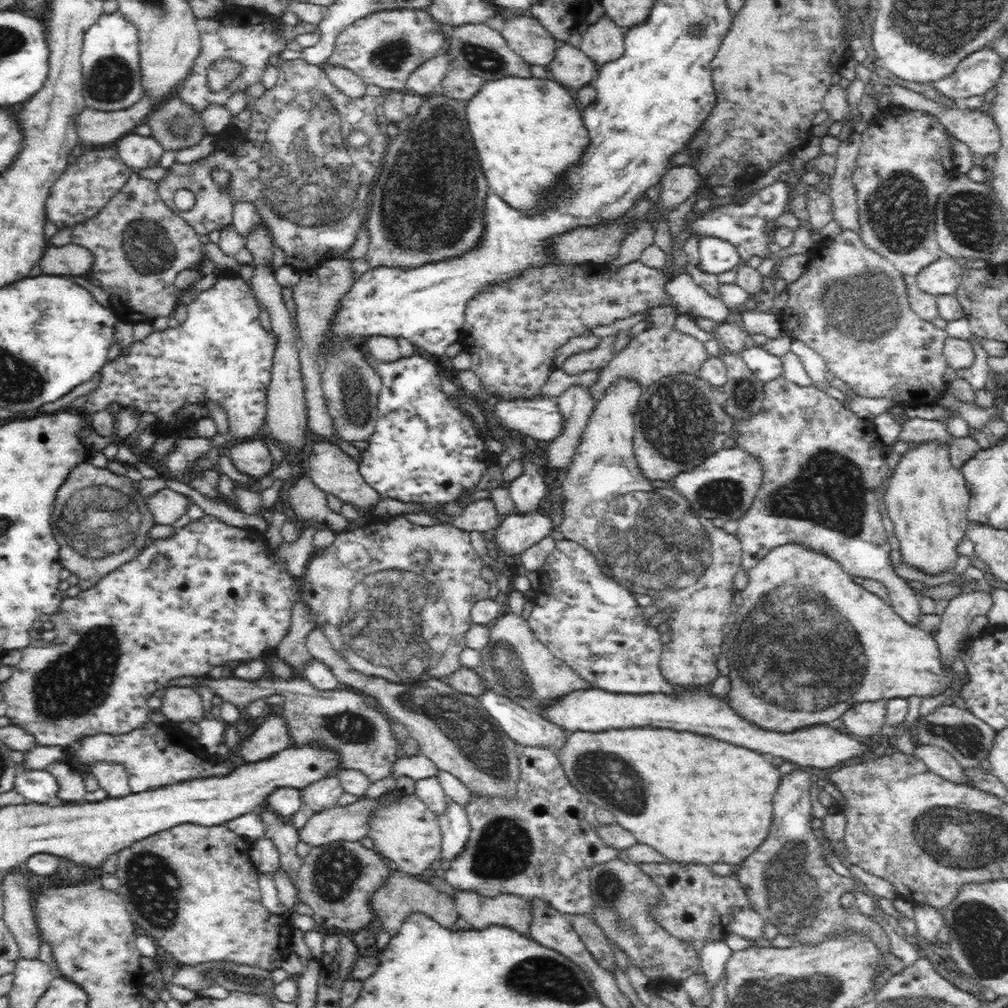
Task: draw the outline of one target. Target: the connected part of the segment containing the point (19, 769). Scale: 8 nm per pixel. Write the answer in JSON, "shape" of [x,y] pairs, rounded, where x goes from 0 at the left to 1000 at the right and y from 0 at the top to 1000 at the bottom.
{"shape":[[[23,757],[16,760],[14,786],[21,788],[28,797],[53,797],[58,790],[56,773],[45,762],[29,763]]]}

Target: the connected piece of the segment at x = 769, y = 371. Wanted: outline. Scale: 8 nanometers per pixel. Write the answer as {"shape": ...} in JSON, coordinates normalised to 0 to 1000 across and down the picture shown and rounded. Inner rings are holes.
{"shape":[[[743,342],[735,349],[737,358],[757,381],[776,371],[775,356],[764,351],[757,343]]]}

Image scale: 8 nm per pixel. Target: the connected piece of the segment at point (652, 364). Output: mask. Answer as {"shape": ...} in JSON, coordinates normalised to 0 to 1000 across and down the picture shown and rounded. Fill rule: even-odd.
{"shape":[[[657,304],[653,307],[643,308],[641,318],[648,322],[629,334],[621,345],[611,350],[598,366],[593,367],[593,379],[589,383],[583,384],[583,390],[587,397],[594,398],[600,386],[613,374],[626,374],[641,385],[655,375],[670,370],[692,373],[696,360],[703,356],[702,349],[694,337],[676,330],[669,324],[672,313],[674,312],[669,305]]]}

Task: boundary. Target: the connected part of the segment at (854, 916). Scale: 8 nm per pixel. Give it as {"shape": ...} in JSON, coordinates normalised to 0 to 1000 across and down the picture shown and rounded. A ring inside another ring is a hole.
{"shape":[[[786,764],[784,768],[775,768],[774,778],[767,791],[766,813],[762,822],[762,829],[754,836],[749,845],[740,853],[738,858],[731,866],[736,880],[740,882],[742,894],[746,896],[747,903],[754,906],[760,915],[768,917],[776,927],[786,929],[790,935],[809,936],[814,934],[821,926],[837,925],[837,923],[847,923],[847,925],[857,925],[861,929],[865,929],[865,933],[871,937],[871,940],[875,942],[875,946],[879,948],[879,956],[881,960],[869,970],[867,980],[860,987],[868,987],[869,983],[877,979],[877,975],[887,966],[892,965],[899,959],[896,953],[884,943],[883,930],[869,913],[867,909],[855,907],[849,898],[844,901],[836,901],[832,894],[836,887],[848,883],[848,876],[851,873],[841,873],[821,859],[817,854],[821,845],[826,845],[825,839],[817,839],[812,829],[807,826],[804,795],[804,768],[800,764]]]}

